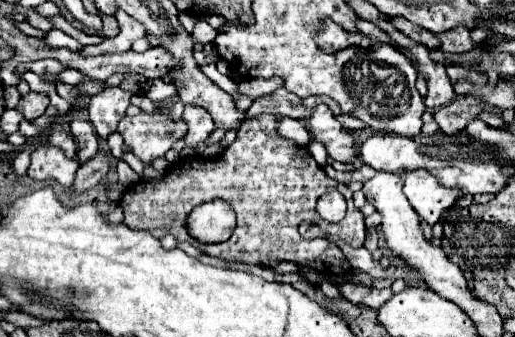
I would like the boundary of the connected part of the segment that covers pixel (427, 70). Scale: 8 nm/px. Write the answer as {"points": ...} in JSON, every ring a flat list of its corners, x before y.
{"points":[[410,42,410,54,416,56,416,60,418,60,416,70,426,74,426,78,428,78,428,94,424,98,426,108,440,108,440,106,450,104,454,98,454,88,444,70,444,64,432,62,430,50,426,46,422,46,420,42]]}

